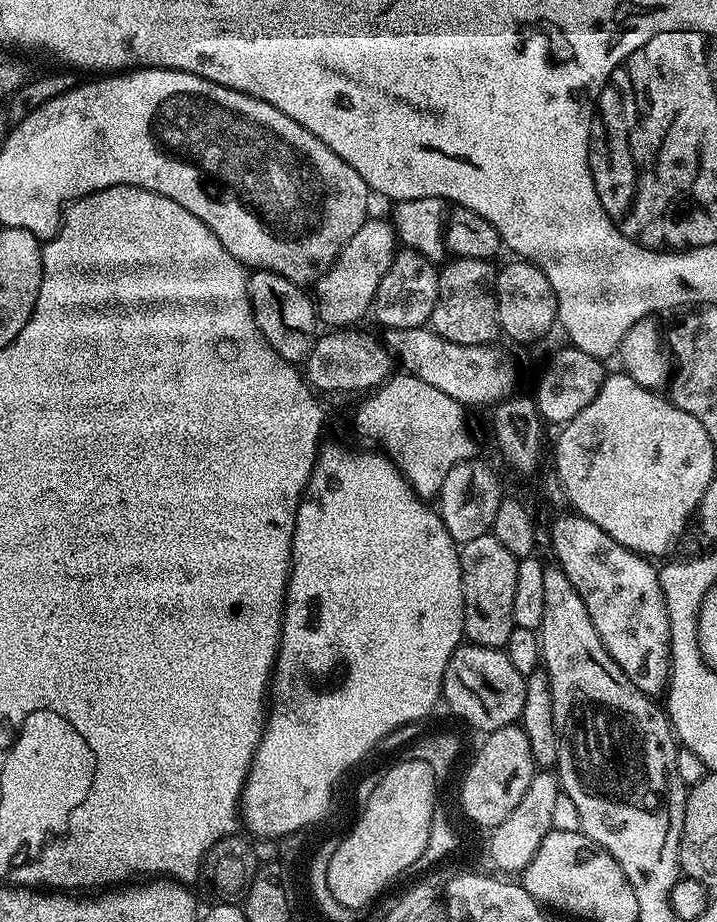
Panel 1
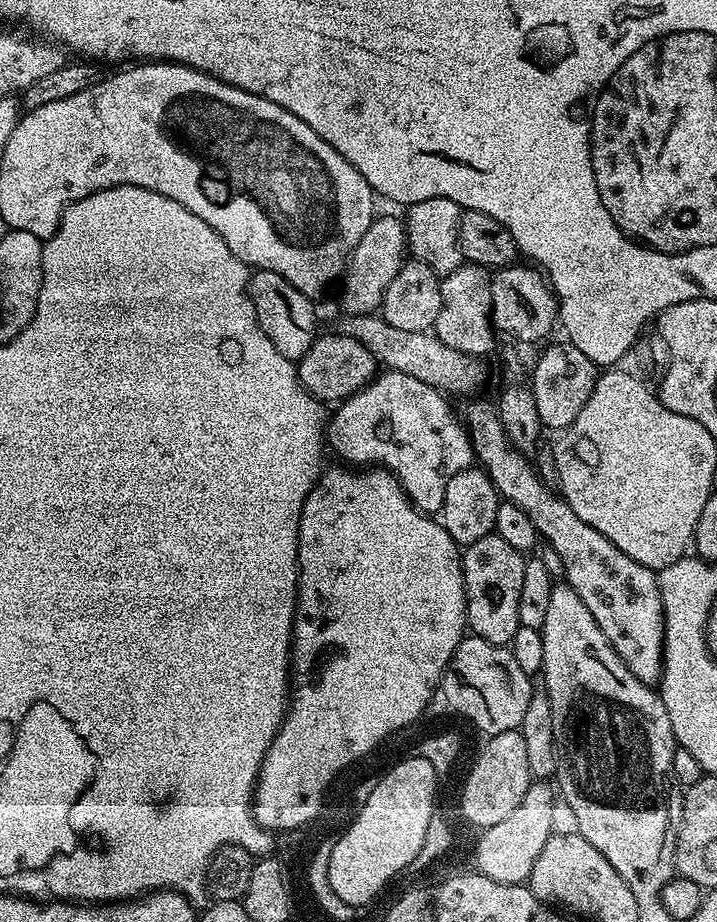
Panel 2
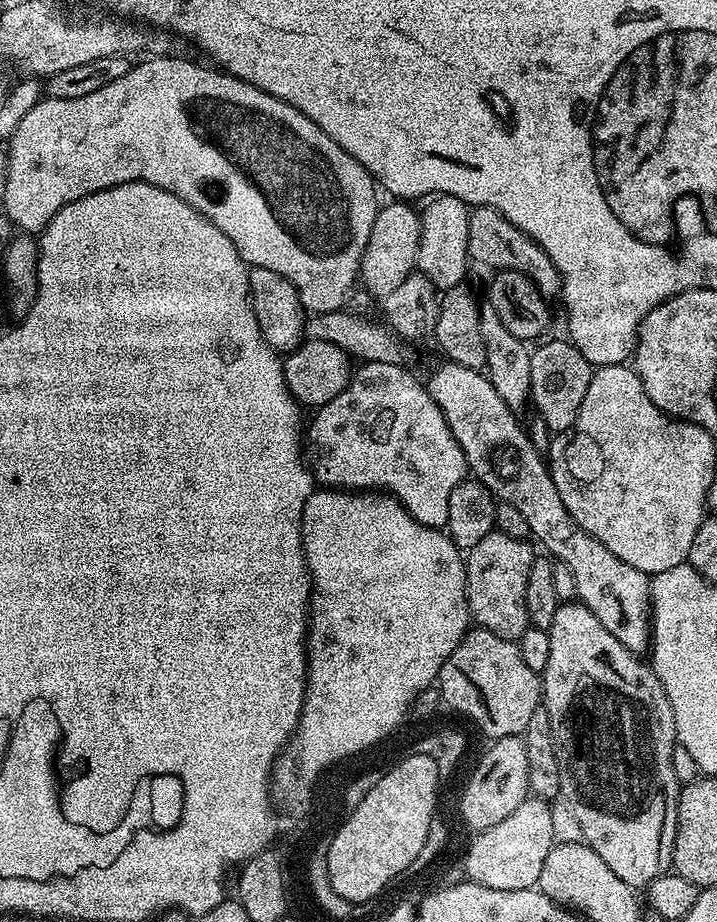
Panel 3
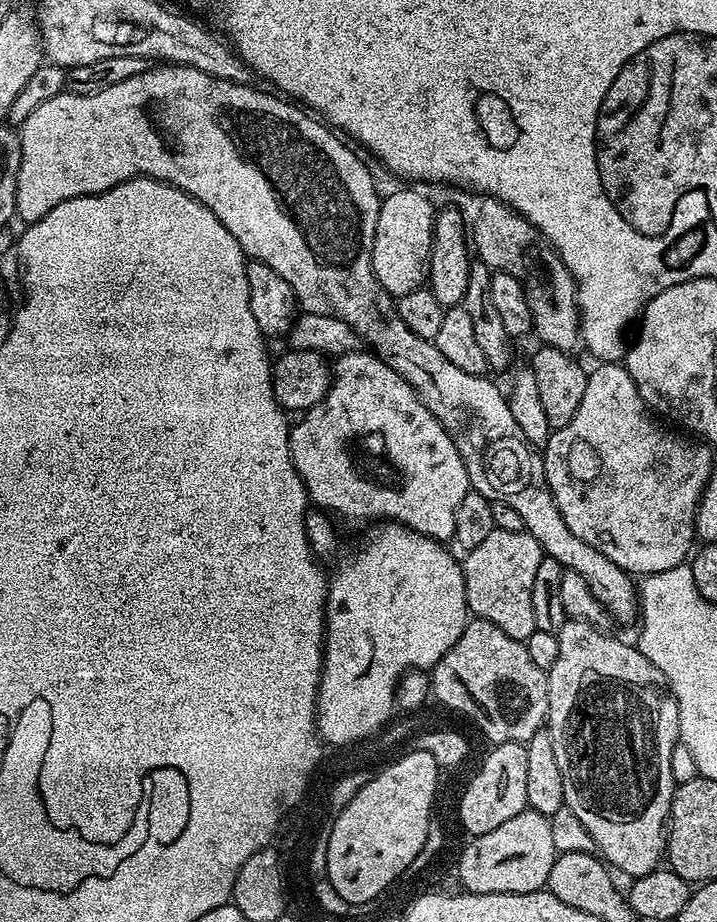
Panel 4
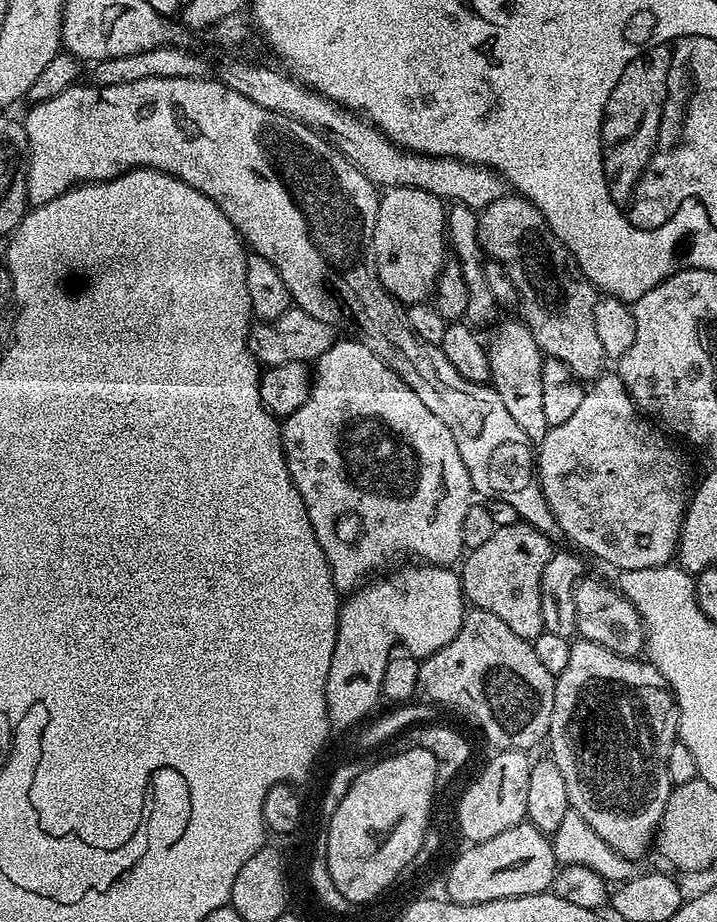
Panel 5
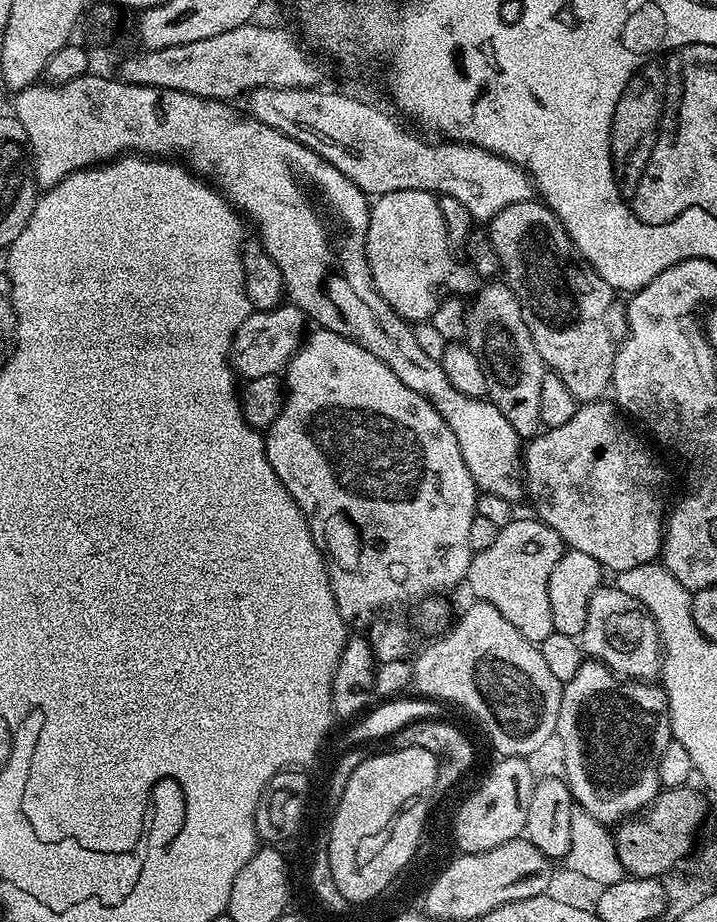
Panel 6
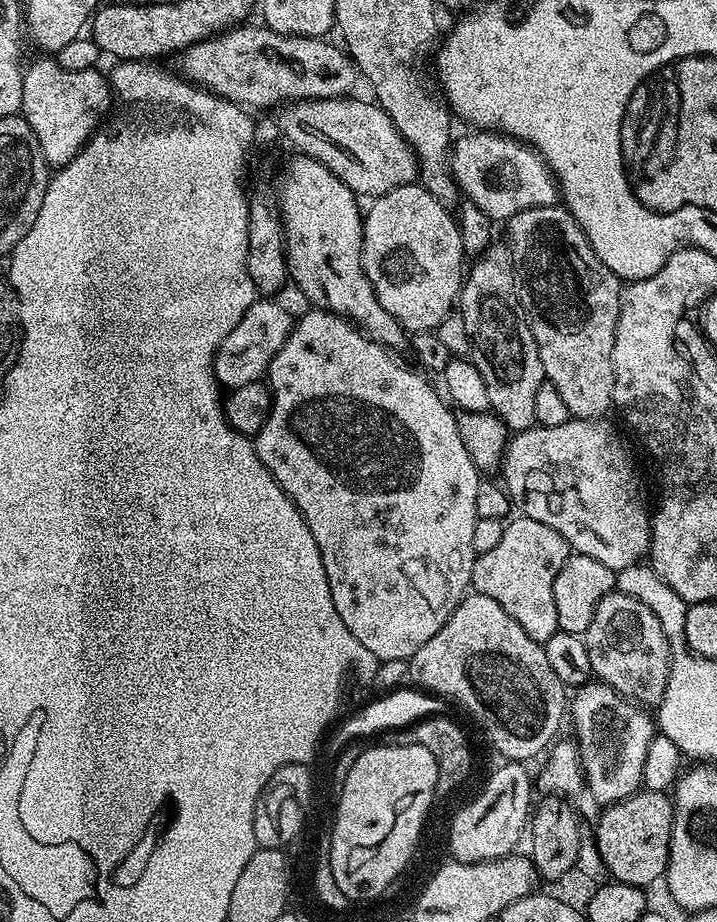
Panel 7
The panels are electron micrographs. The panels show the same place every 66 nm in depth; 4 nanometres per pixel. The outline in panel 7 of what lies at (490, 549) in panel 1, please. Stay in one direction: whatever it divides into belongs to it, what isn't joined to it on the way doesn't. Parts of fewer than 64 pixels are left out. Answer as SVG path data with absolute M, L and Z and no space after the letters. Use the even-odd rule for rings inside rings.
M521 515L519 519L509 519L504 525L502 539L491 550L477 555L471 587L478 594L486 594L486 598L494 598L494 602L498 602L498 606L502 606L506 614L510 614L510 618L514 618L514 622L518 622L518 626L522 626L522 630L530 634L530 638L544 645L560 631L558 609L554 606L554 578L558 578L558 570L562 570L562 566L568 561L570 549L566 538L562 538L558 530L550 530L550 526L534 522L526 515Z

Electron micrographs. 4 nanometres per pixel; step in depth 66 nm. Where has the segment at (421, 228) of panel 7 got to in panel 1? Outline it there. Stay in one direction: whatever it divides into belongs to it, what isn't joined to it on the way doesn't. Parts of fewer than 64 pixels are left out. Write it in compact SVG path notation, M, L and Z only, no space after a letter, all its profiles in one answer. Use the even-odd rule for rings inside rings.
M369 218L364 221L362 226L358 226L358 234L354 234L354 238L350 238L350 242L346 242L346 246L342 246L342 250L336 256L336 260L327 268L323 276L315 281L314 291L315 306L319 319L324 320L333 329L346 328L349 326L359 325L360 319L365 315L369 315L372 299L376 297L378 290L378 282L382 282L382 274L386 274L386 270L390 266L390 262L396 257L398 251L398 237L395 228L387 219L375 220Z

